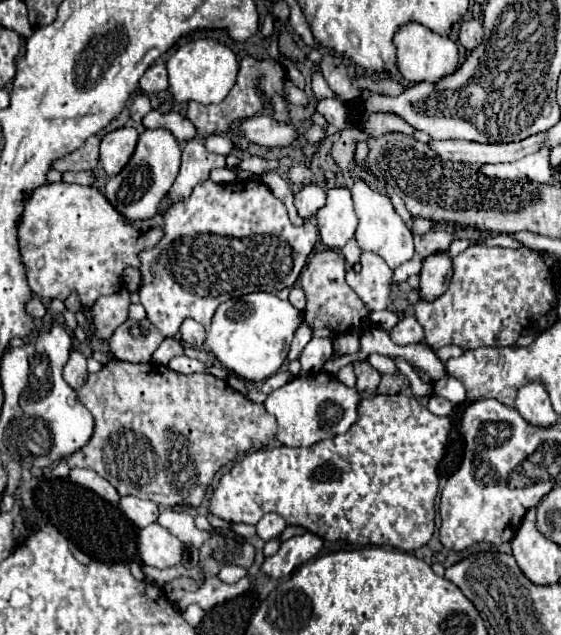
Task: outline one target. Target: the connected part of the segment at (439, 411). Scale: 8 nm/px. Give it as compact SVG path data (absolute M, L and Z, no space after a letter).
M431 395L431 397L429 397L429 403L427 403L427 409L429 409L431 413L435 413L435 415L445 417L445 415L451 415L451 413L455 411L455 405L453 405L451 401L443 399L443 397Z

